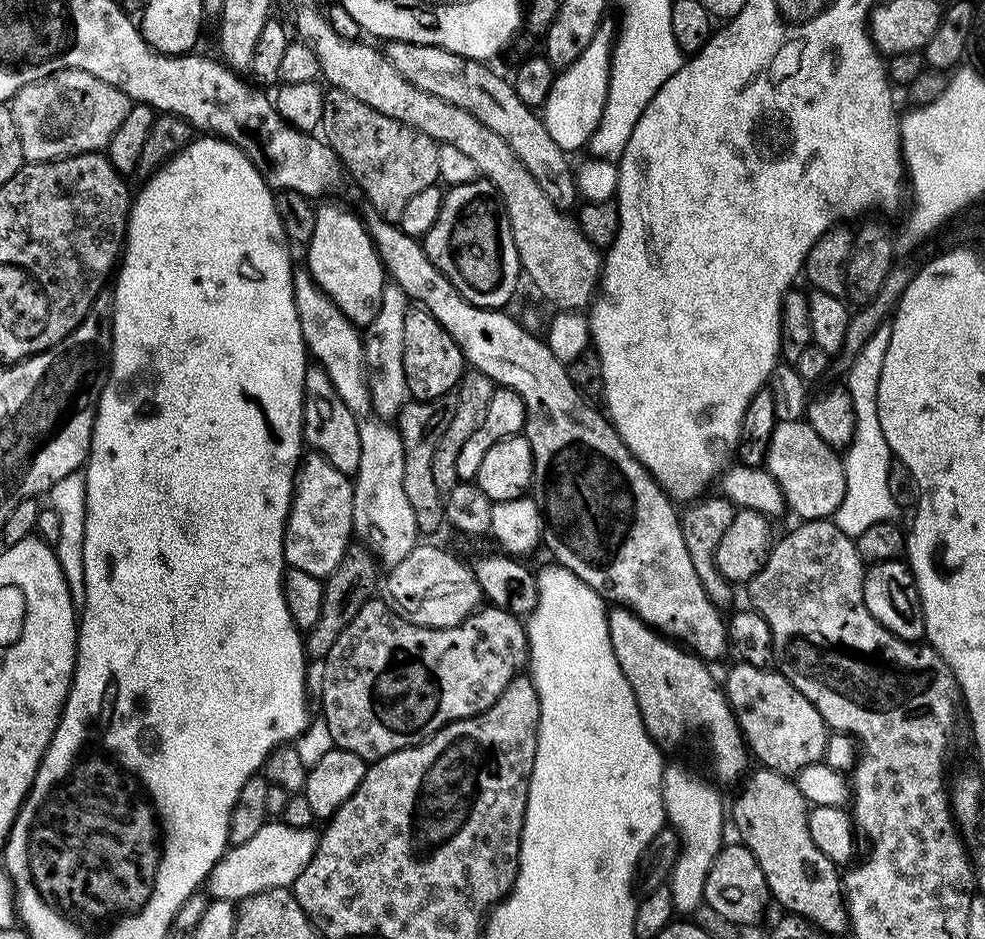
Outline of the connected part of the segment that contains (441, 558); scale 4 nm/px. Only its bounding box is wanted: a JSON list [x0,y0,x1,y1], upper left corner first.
[382,542,482,628]

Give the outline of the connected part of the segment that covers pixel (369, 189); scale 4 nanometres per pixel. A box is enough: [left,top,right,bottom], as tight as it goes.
[320,87,440,221]

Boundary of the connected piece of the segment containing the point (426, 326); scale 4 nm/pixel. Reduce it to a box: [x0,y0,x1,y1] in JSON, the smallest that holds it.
[404,306,466,400]

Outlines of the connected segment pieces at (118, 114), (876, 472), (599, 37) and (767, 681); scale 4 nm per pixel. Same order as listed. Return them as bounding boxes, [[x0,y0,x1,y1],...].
[[11,68,133,161],[834,322,898,538],[542,23,614,154],[722,662,830,778]]

